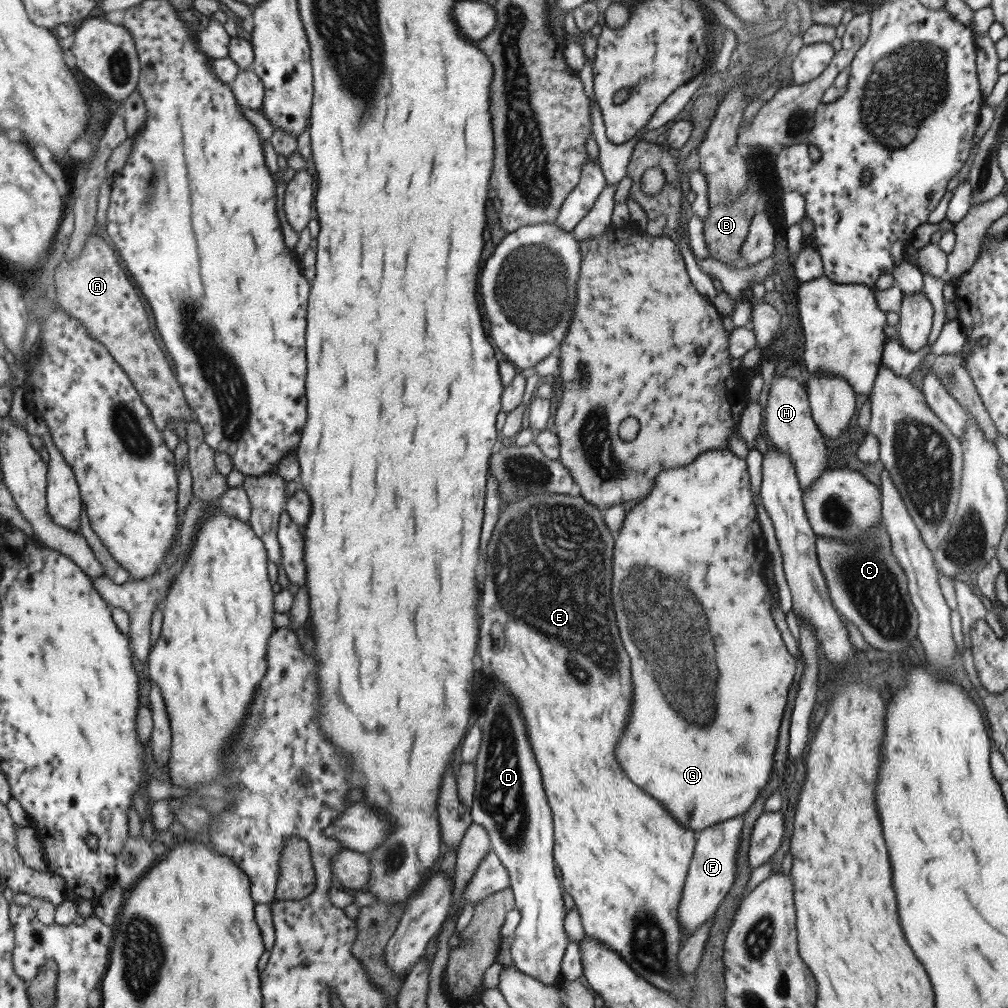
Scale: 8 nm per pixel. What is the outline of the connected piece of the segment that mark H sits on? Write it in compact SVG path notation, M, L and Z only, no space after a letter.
M782 369L777 372L767 392L764 424L768 442L784 452L792 462L801 490L808 487L817 475L829 469L829 453L825 451L827 446L813 422L805 386L785 376Z

